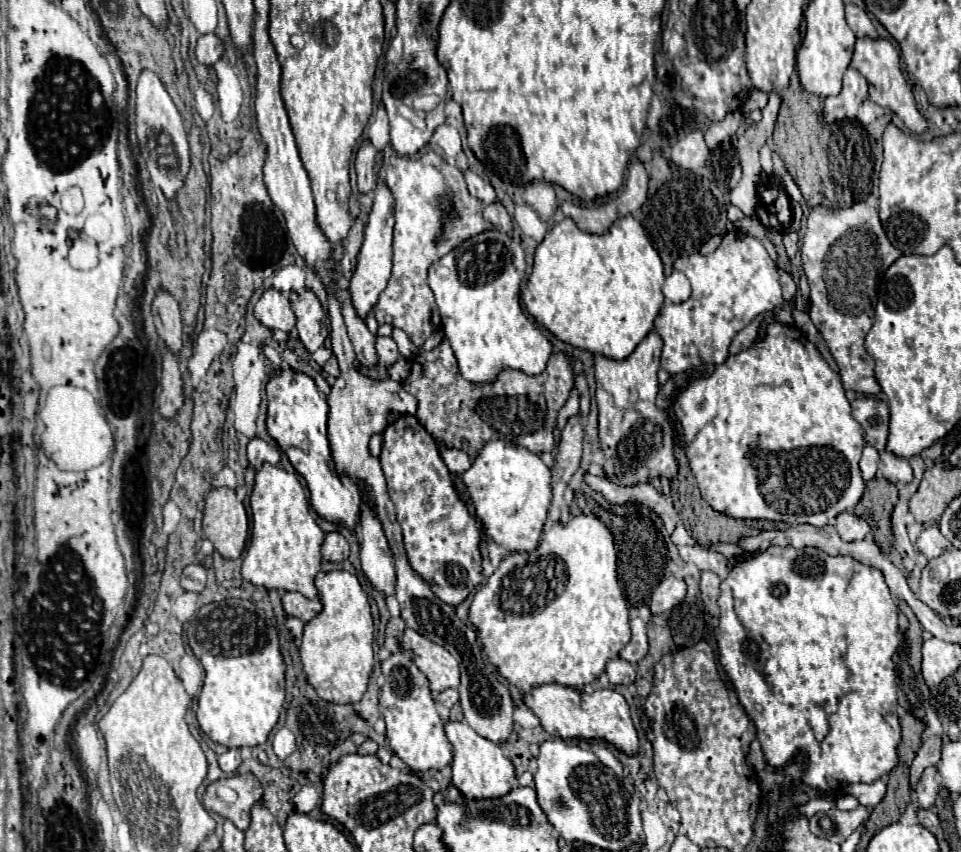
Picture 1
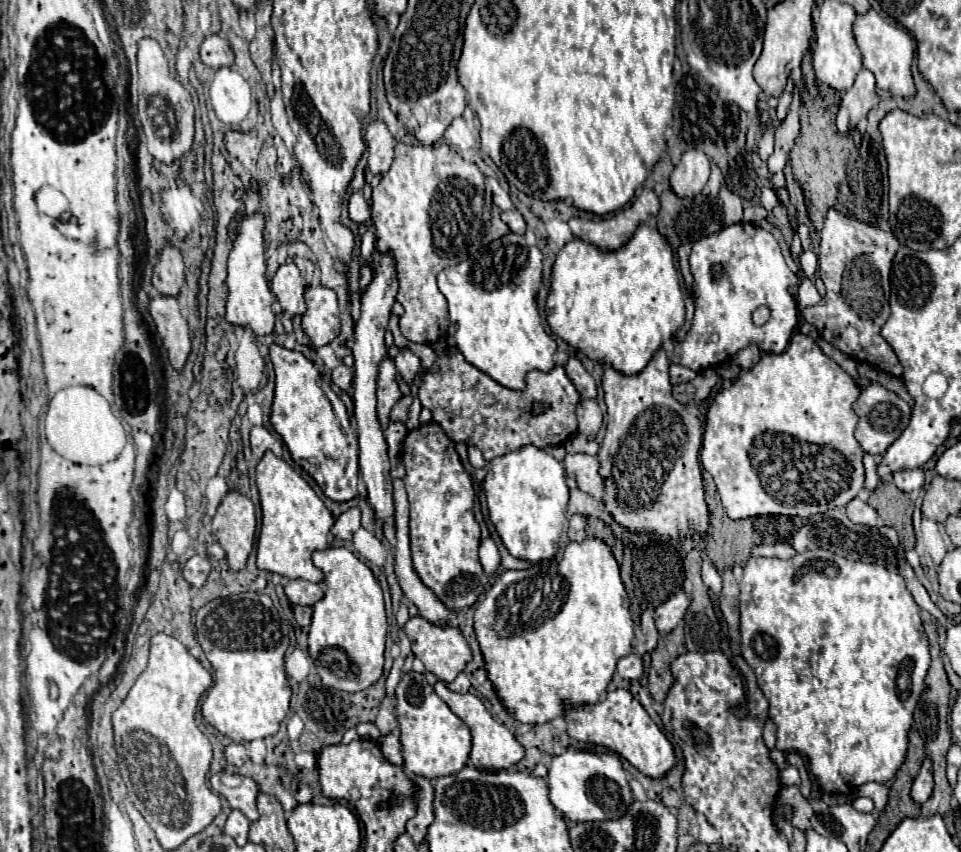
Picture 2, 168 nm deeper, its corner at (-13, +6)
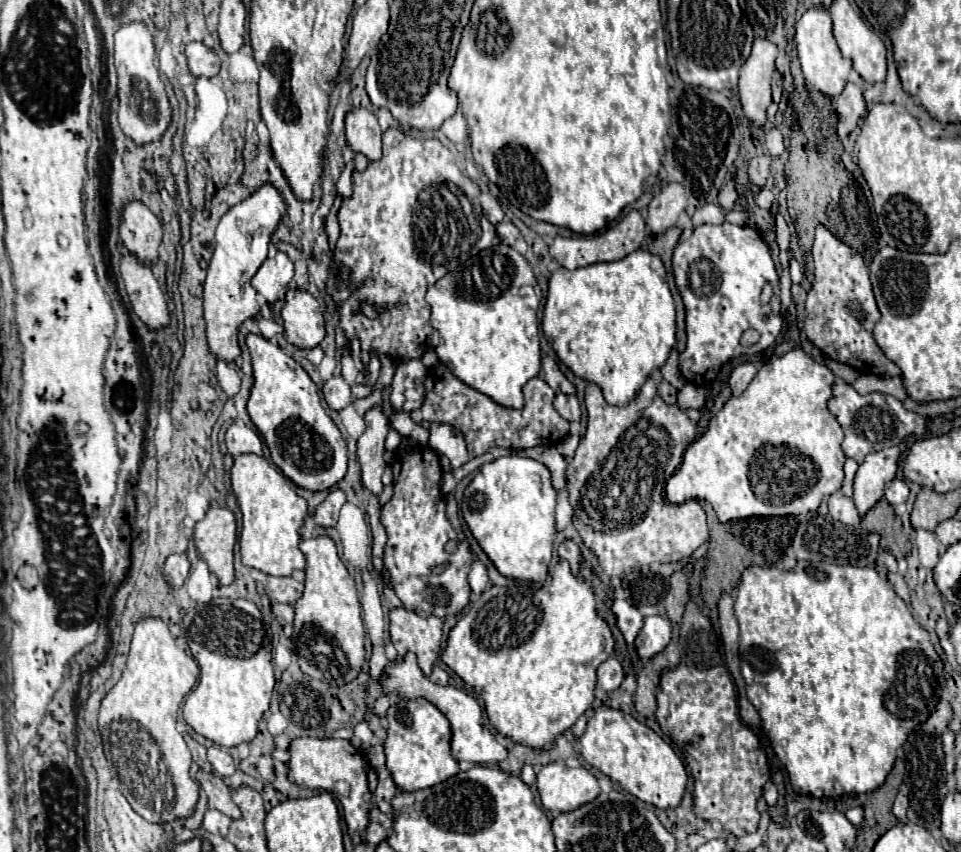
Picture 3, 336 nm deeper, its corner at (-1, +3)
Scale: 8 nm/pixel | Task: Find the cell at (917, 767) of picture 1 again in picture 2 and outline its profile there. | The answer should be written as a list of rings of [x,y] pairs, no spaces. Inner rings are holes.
[[[927,758],[913,782],[913,788],[911,788],[911,798],[917,802],[917,804],[923,804],[929,796],[931,796],[931,790],[933,790],[933,768],[931,768],[931,760]]]

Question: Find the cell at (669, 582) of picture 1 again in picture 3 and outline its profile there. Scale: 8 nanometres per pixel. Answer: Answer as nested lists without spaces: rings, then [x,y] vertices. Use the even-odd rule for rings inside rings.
[[[653,613],[645,617],[645,625],[639,633],[639,637],[635,639],[635,647],[639,657],[651,659],[653,655],[657,655],[659,651],[663,651],[667,647],[667,643],[671,641],[671,621],[665,613]]]

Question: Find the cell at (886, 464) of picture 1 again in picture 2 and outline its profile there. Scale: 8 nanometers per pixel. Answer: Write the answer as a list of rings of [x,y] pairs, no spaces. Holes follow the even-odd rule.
[[[915,468],[915,470],[903,470],[893,474],[893,482],[897,488],[901,488],[903,492],[915,492],[923,488],[923,470]]]

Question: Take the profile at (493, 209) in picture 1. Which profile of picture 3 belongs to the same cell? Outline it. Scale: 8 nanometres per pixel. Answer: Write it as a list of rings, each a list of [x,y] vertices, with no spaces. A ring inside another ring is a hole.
[[[501,221],[501,223],[497,225],[497,235],[501,237],[501,241],[503,241],[503,243],[513,245],[513,243],[515,243],[515,239],[517,239],[521,233],[519,233],[519,229],[517,229],[511,221]]]

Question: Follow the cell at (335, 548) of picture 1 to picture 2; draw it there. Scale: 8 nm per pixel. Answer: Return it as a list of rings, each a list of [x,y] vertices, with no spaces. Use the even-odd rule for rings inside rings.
[[[353,506],[347,512],[343,512],[339,518],[335,518],[335,524],[333,524],[331,532],[341,540],[351,540],[353,532],[361,526],[359,518],[361,518],[361,510],[357,506]]]

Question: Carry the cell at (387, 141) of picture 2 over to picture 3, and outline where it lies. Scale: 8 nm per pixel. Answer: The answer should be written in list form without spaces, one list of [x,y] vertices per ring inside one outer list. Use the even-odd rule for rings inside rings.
[[[353,109],[345,117],[347,143],[353,153],[363,153],[369,161],[381,159],[381,127],[367,109]]]

